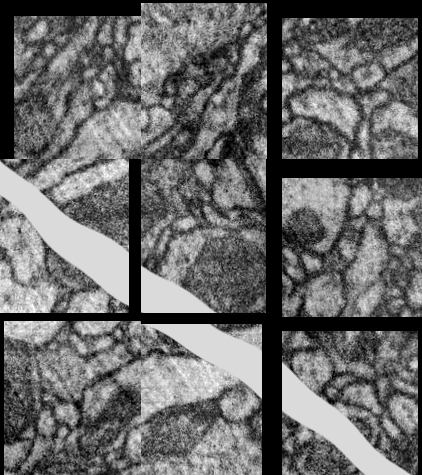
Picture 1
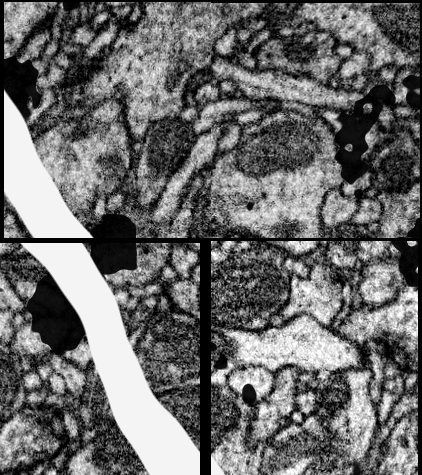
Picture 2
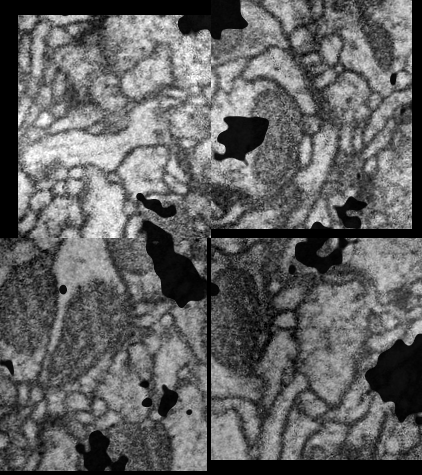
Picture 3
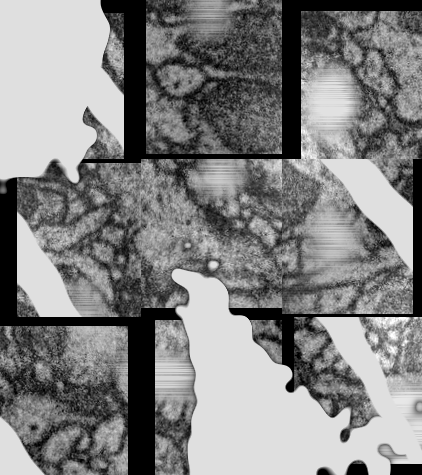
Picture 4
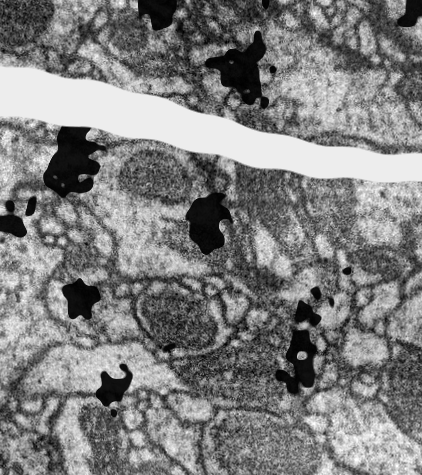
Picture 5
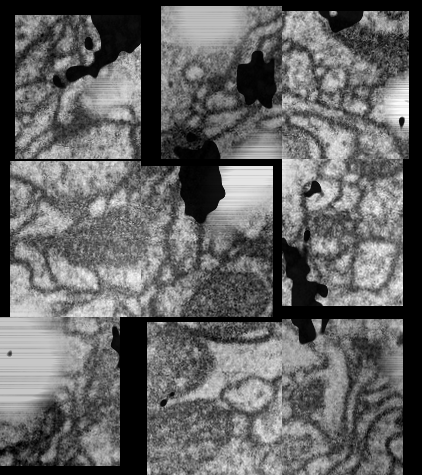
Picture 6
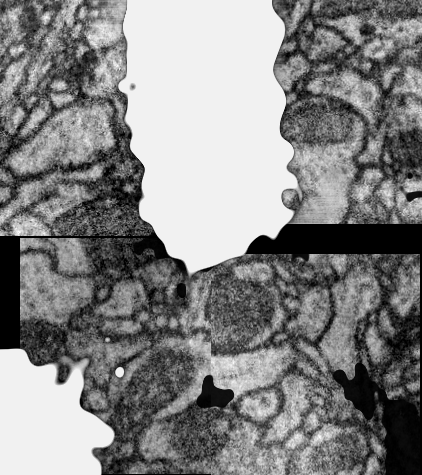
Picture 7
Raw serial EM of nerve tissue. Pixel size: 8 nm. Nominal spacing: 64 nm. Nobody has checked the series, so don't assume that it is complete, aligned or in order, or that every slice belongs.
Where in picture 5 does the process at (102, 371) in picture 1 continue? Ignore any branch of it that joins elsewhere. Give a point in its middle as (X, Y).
(329, 373)

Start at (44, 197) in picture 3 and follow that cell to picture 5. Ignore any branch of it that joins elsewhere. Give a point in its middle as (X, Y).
(132, 419)

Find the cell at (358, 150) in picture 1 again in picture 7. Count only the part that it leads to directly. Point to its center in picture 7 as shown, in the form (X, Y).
(373, 152)

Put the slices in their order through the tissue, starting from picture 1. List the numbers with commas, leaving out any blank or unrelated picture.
1, 7, 3, 6, 2, 4, 5

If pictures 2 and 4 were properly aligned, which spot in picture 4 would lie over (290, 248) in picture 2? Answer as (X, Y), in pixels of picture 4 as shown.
(419, 115)

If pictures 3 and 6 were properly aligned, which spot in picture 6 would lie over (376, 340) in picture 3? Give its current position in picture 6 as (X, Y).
(70, 120)

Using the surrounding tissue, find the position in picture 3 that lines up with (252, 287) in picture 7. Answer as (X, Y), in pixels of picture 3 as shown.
(185, 218)

